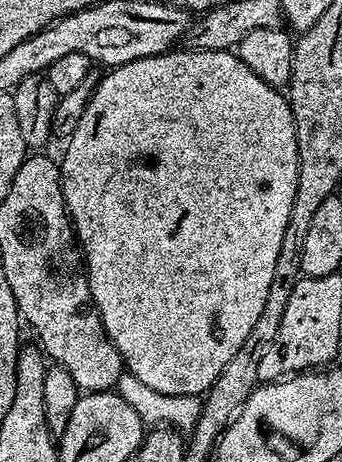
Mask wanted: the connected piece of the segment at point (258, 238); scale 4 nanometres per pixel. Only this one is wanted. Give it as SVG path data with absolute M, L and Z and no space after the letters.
M171 50L169 53L159 53L149 57L134 57L123 67L110 71L101 76L90 103L84 109L84 115L69 138L65 140L66 152L60 158L60 170L62 173L62 196L66 202L66 213L74 225L74 233L80 250L84 256L86 277L90 281L90 296L94 298L94 307L102 318L102 324L106 330L106 336L114 342L114 347L120 353L125 370L131 375L140 377L144 385L149 385L165 395L196 395L201 396L209 387L214 384L216 377L220 377L220 369L232 361L232 353L244 345L244 337L252 333L252 325L256 325L256 317L264 309L264 301L268 301L268 285L272 285L272 273L276 270L276 257L280 257L280 245L284 242L284 229L288 226L288 213L292 213L292 197L296 197L296 181L298 180L298 150L296 149L296 129L294 118L290 112L290 105L287 96L279 88L270 87L244 61L240 61L237 54L230 51L182 51Z

